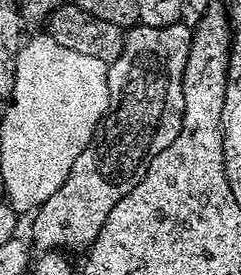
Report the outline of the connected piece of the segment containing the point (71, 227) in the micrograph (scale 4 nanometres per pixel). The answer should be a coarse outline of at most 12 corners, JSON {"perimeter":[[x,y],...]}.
{"perimeter":[[185,21],[125,31],[112,108],[33,215],[39,251],[85,251],[176,140]]}

